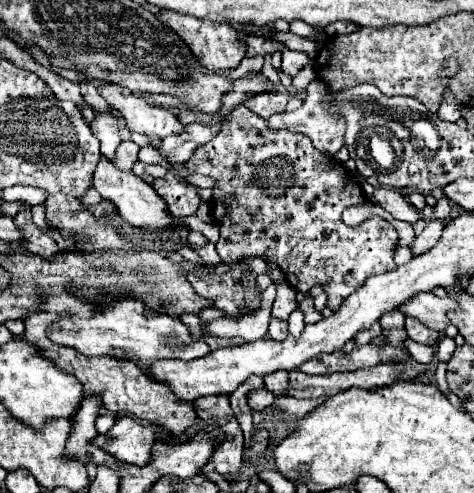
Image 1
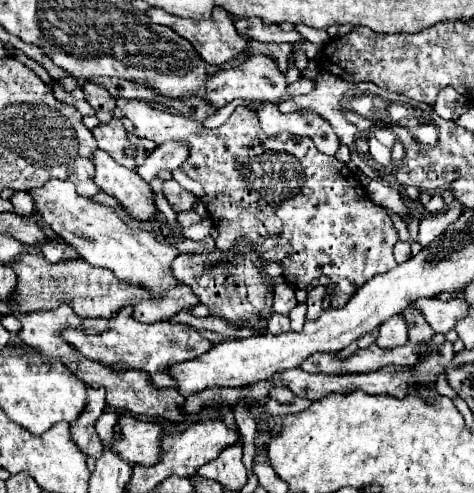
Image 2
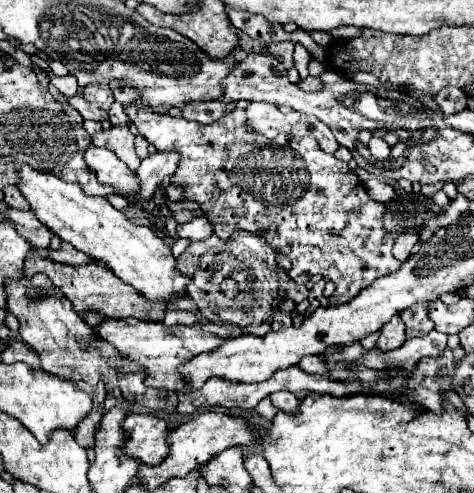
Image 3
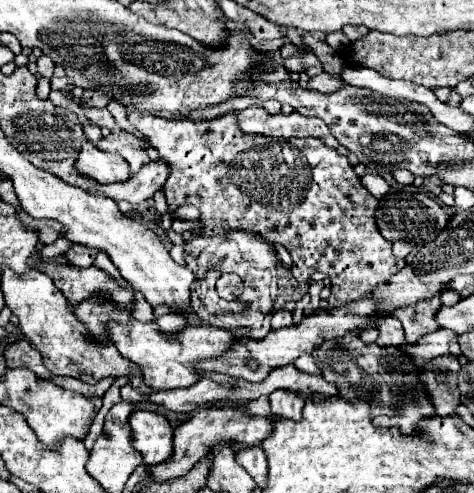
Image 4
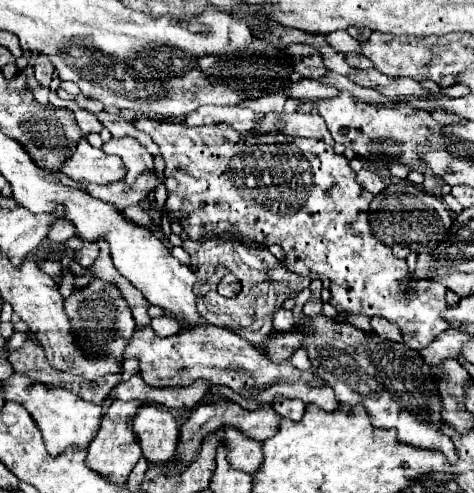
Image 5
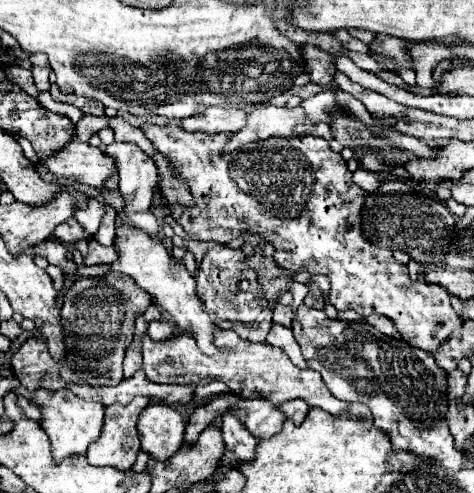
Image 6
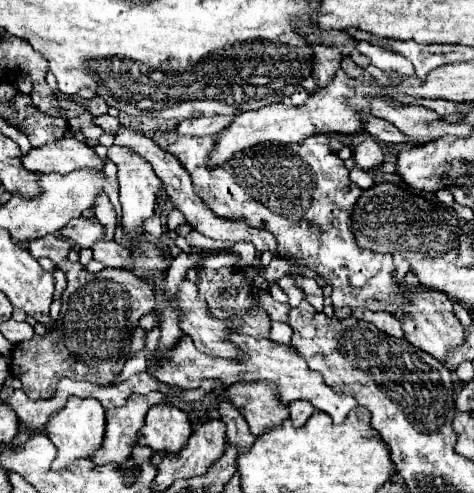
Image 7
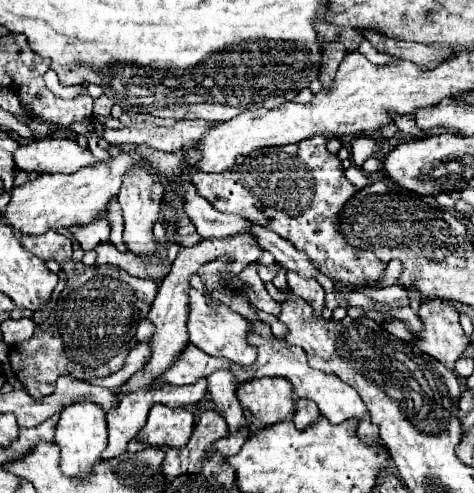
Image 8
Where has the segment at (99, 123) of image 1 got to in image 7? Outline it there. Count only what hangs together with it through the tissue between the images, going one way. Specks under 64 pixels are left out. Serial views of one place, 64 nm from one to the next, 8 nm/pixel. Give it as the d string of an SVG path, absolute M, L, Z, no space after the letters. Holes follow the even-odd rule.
M110 146L108 148L108 158L118 166L118 180L120 180L120 204L122 204L122 228L126 230L128 238L132 242L138 242L144 236L144 230L140 226L142 220L150 218L154 214L156 206L156 194L162 188L160 178L154 174L150 162L146 162L140 154L136 154L130 148L124 146Z

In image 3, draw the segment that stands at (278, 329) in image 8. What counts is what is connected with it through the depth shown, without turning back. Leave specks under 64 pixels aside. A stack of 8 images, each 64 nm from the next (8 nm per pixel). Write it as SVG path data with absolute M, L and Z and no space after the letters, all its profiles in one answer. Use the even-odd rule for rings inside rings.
M304 356L302 360L300 360L300 366L302 366L302 370L304 372L308 372L308 374L326 374L328 372L328 368L326 368L326 360L324 360L324 356Z

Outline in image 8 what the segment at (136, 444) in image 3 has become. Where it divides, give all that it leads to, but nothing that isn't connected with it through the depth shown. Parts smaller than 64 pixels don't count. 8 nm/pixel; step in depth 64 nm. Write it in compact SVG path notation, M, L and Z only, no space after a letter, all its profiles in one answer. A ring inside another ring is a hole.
M156 404L150 414L146 426L138 432L136 440L148 446L172 446L182 448L192 434L194 416L184 408L168 408L164 404Z

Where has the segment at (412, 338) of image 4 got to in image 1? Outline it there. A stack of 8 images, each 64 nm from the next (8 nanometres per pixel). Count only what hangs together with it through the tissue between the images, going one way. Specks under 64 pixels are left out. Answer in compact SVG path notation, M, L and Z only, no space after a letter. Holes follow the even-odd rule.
M406 318L406 330L408 330L408 336L418 342L418 344L428 344L428 346L436 346L438 340L440 340L440 332L436 330L430 330L426 328L424 324L420 324L420 320L416 318Z

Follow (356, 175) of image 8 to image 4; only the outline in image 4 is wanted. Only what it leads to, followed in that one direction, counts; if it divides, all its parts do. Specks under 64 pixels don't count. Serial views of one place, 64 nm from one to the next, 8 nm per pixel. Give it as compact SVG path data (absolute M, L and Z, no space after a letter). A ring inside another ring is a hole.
M366 174L360 178L364 188L368 188L368 192L374 196L374 198L384 198L388 192L390 192L390 186L388 182L382 178L382 176L376 176L376 174Z

